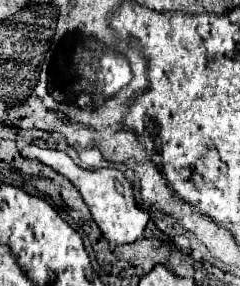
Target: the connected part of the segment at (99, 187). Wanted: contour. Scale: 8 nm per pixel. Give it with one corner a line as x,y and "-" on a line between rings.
29,144
21,148
21,156
29,158
29,160
37,160
37,162
53,168
55,172
59,172
59,174
63,174
65,178
71,180
71,184
79,190
79,194
83,196
85,204
89,206
91,216
97,222
97,226
101,228
101,232
103,232
105,240
109,242
111,250
115,250
117,246
123,246
123,244
131,244
131,242
135,242
135,240
139,240
143,236
151,216
147,212
143,212
141,208
137,208
135,198
133,198
133,188
125,180
123,172
119,172
117,168
85,170
79,164
75,164
65,152
43,150
39,146
29,146

